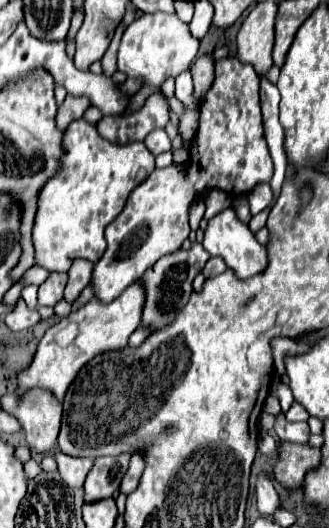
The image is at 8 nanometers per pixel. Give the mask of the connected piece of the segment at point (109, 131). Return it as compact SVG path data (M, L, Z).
M154 93L146 99L146 105L118 115L118 117L102 117L98 123L98 131L112 143L130 143L144 141L146 135L158 127L166 127L170 119L170 107L162 93Z

